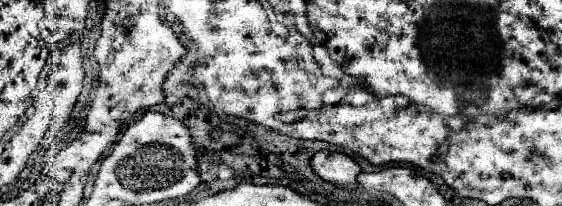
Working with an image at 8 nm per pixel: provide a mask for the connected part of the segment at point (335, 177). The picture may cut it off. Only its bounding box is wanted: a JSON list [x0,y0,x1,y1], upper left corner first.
[312,151,360,189]

